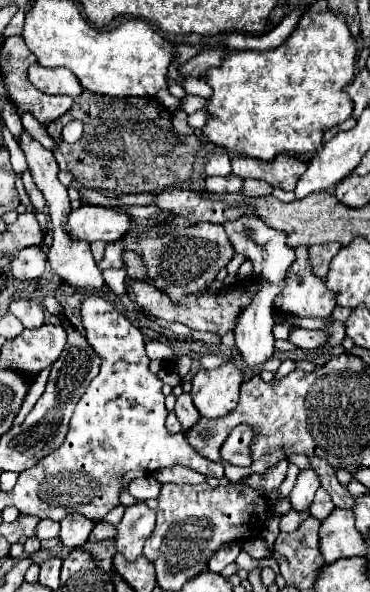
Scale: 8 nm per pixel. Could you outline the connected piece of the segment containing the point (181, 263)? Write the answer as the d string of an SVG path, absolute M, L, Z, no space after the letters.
M199 222L191 228L185 228L183 232L169 232L169 234L157 234L143 226L137 226L121 242L111 242L105 248L105 258L99 262L99 270L103 266L123 266L121 254L123 250L133 250L143 256L147 264L147 276L153 280L155 288L161 292L167 292L173 302L179 302L183 294L199 294L207 290L207 286L215 280L217 270L229 264L233 258L231 242L223 230L223 226L211 224L211 222Z

